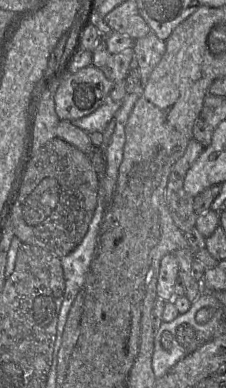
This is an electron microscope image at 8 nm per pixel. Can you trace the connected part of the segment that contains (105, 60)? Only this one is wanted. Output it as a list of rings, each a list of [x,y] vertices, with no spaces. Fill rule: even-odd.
[[[103,37],[92,52],[92,56],[92,65],[100,69],[114,83],[124,80],[135,64],[135,55],[132,50],[112,54],[108,51]]]

